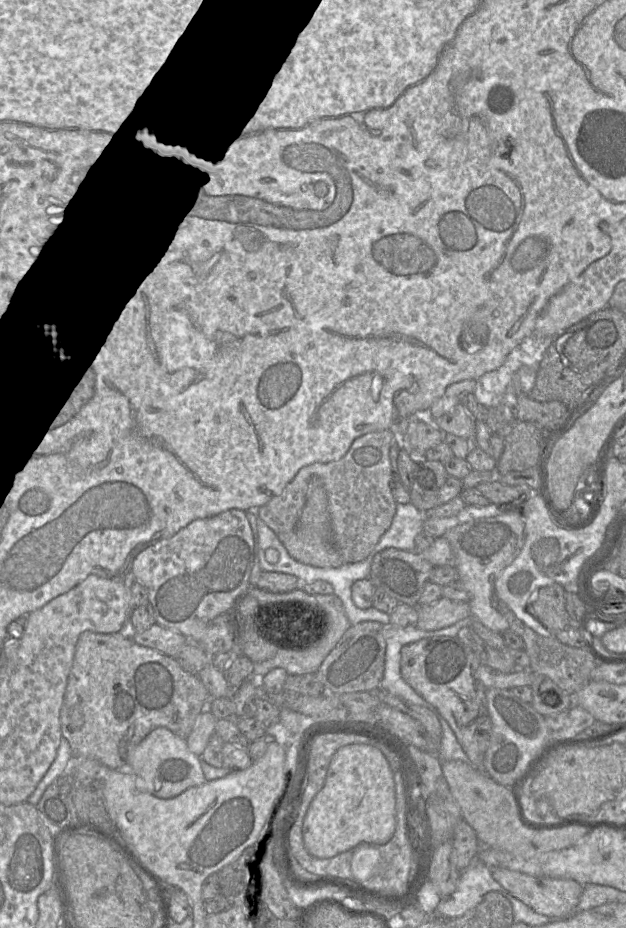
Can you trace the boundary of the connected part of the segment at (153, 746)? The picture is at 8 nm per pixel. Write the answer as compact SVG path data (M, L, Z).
M158 727L137 744L128 756L127 767L136 775L139 789L161 799L178 796L186 789L203 784L201 758L190 751L183 739L165 727Z

